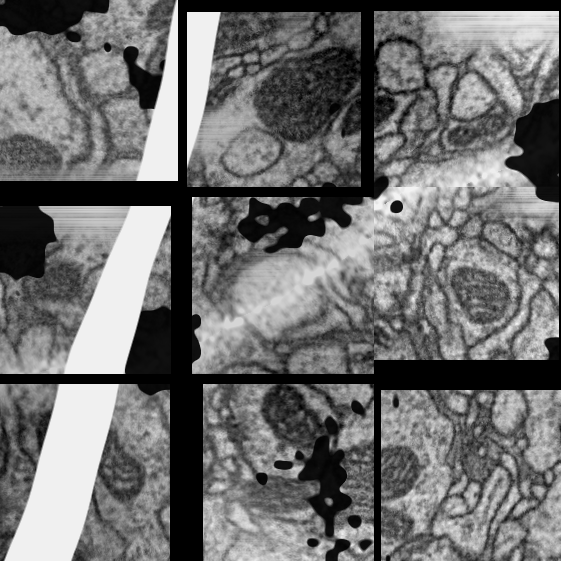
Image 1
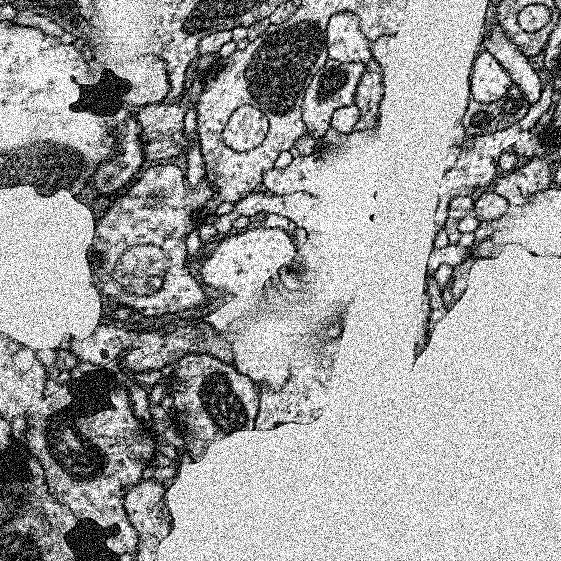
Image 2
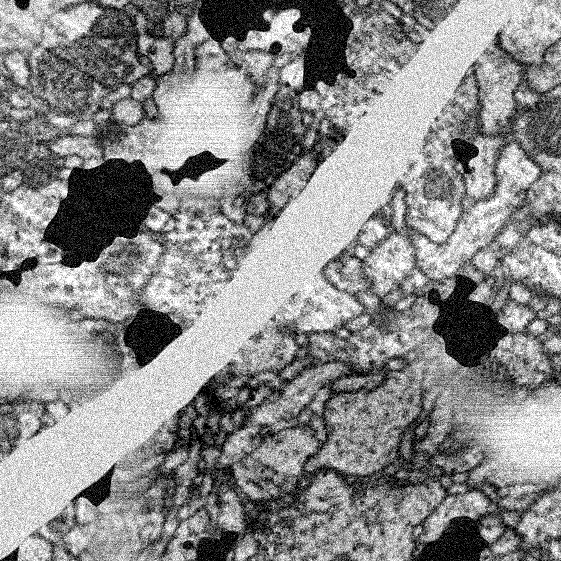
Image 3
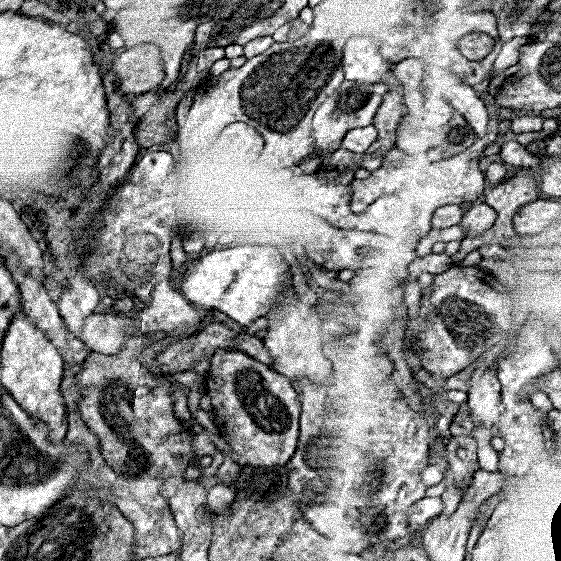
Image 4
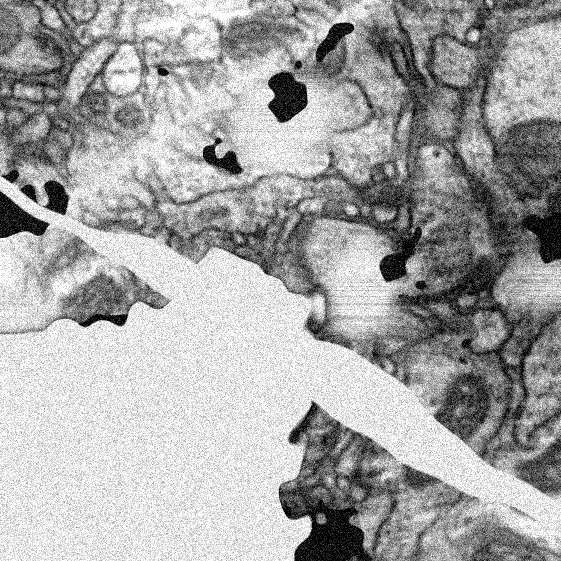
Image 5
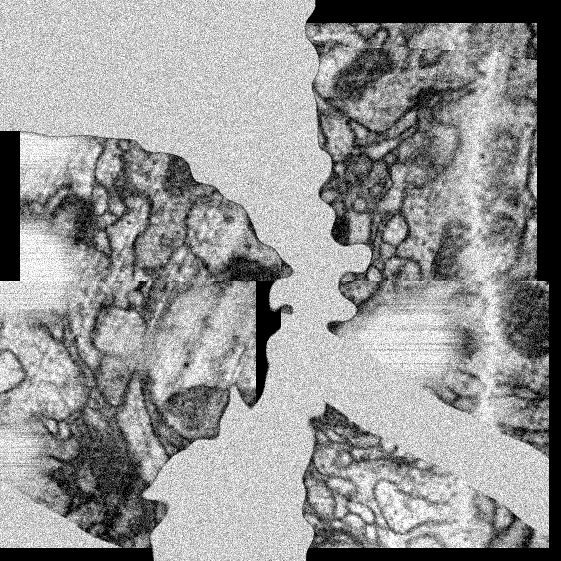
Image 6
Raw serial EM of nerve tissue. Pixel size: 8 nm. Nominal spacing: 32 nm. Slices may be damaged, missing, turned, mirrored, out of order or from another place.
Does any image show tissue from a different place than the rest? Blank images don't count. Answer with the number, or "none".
3

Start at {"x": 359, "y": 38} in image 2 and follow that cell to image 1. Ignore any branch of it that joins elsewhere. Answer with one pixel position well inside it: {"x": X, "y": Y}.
{"x": 398, "y": 71}

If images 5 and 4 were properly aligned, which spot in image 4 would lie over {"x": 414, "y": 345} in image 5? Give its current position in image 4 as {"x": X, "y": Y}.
{"x": 167, "y": 379}

